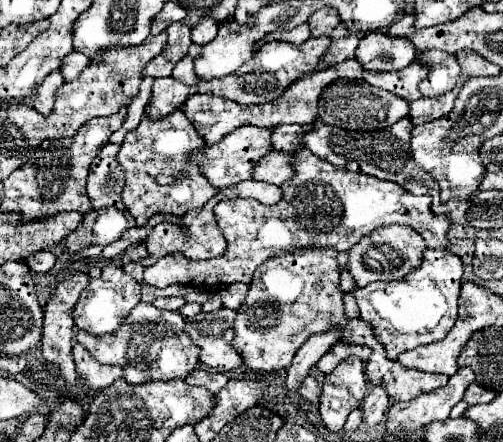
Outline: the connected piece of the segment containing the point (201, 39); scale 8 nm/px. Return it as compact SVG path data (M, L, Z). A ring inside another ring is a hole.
M200 18L198 26L192 28L192 42L208 44L210 40L214 40L216 32L218 32L218 24L212 18Z

